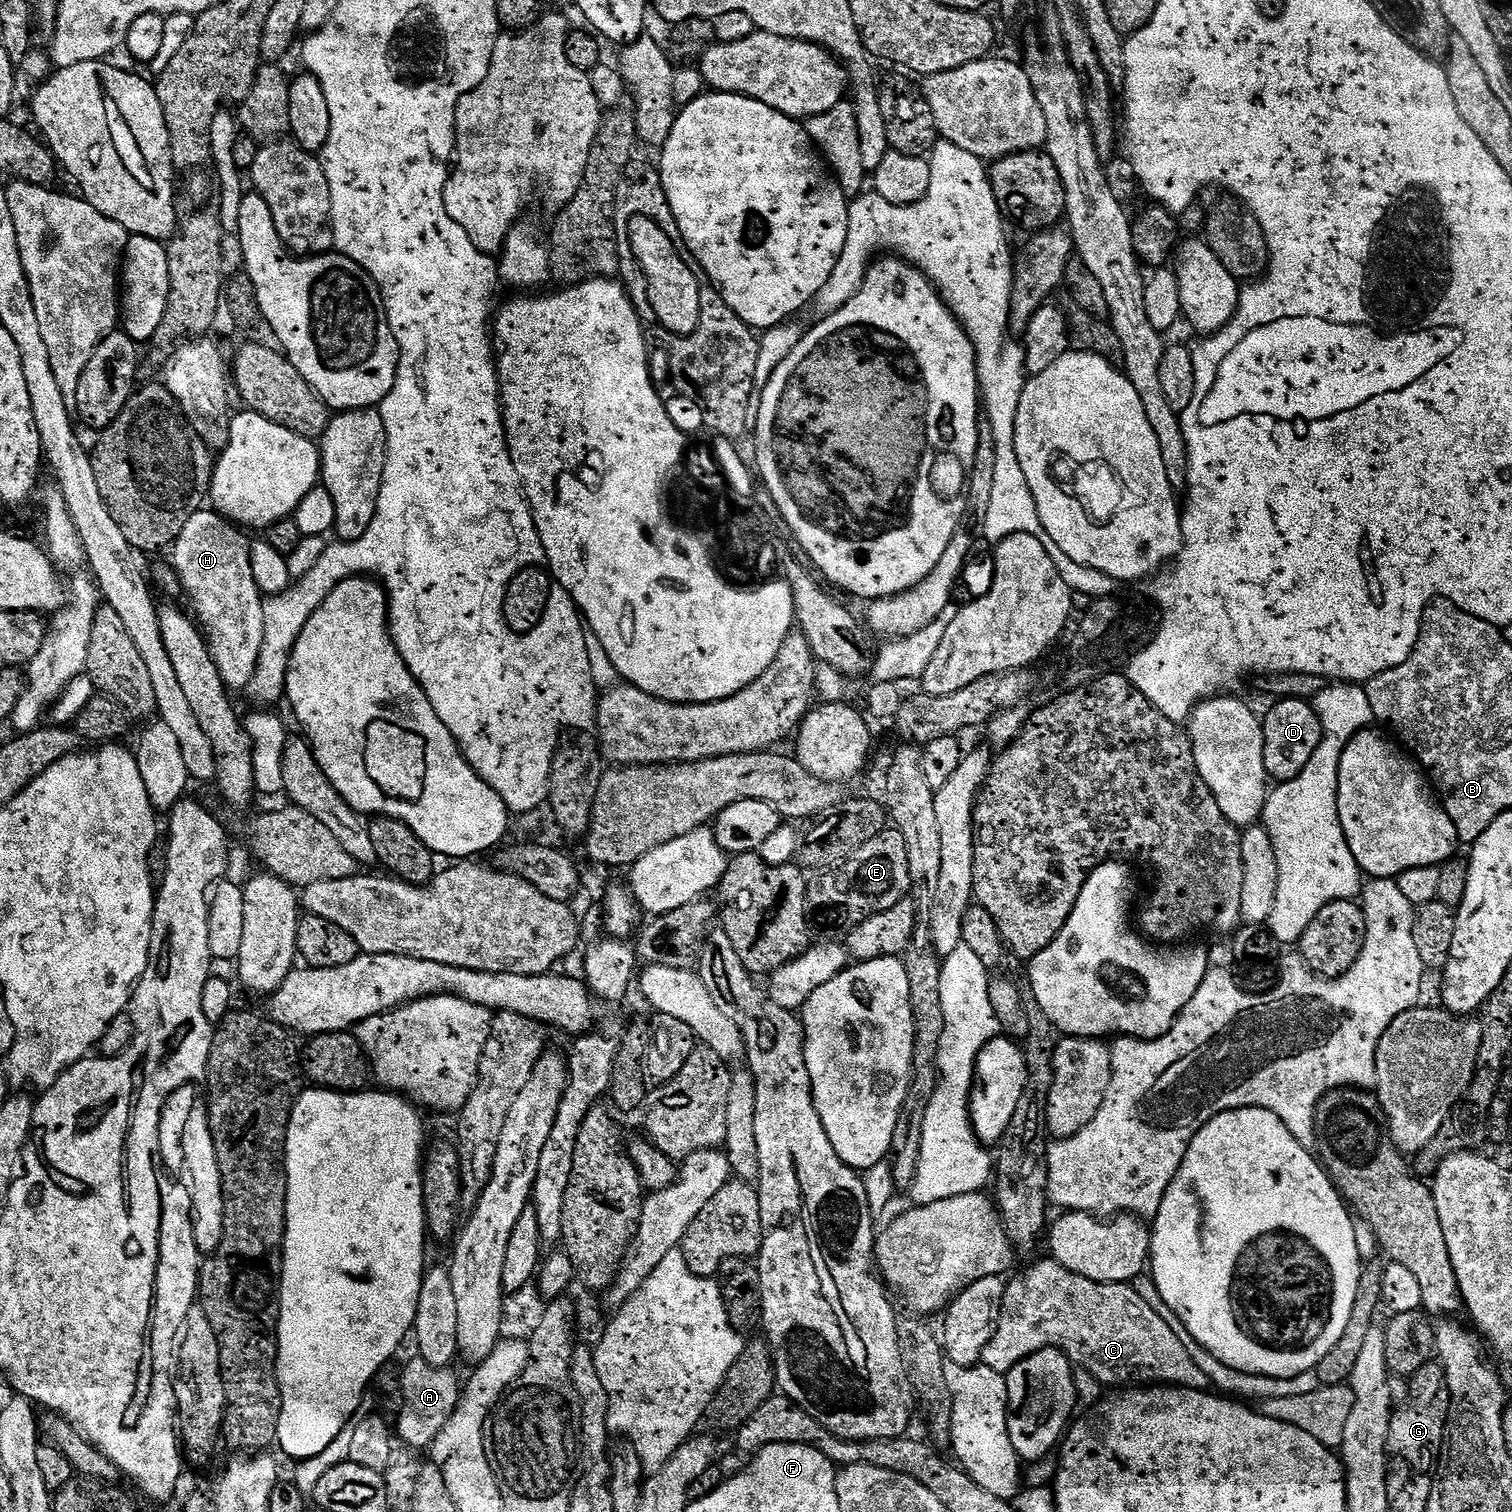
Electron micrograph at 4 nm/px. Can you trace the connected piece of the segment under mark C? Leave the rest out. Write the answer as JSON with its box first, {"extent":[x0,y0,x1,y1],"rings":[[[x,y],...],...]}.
{"extent":[980,1260,1209,1390],"rings":[[[1039,1260],[1029,1263],[1029,1268],[1021,1276],[1005,1283],[996,1329],[990,1342],[986,1342],[986,1350],[982,1350],[980,1355],[983,1367],[1006,1374],[1018,1362],[1038,1350],[1059,1348],[1077,1369],[1093,1376],[1101,1386],[1128,1386],[1136,1381],[1201,1390],[1209,1387],[1208,1376],[1202,1374],[1194,1358],[1190,1358],[1186,1346],[1182,1346],[1182,1338],[1178,1338],[1178,1334],[1174,1334],[1174,1330],[1166,1326],[1166,1321],[1132,1289],[1131,1284],[1090,1282],[1090,1278],[1082,1278],[1082,1274],[1066,1270],[1066,1266],[1062,1266],[1057,1260]]]}

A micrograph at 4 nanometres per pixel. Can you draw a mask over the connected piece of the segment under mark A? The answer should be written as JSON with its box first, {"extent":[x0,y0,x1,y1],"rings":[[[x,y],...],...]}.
{"extent":[398,1358,462,1449],"rings":[[[413,1358],[408,1365],[403,1365],[400,1378],[402,1399],[398,1405],[398,1412],[400,1412],[398,1436],[412,1448],[431,1449],[438,1434],[442,1434],[442,1426],[450,1422],[454,1410],[460,1404],[462,1380],[459,1380],[452,1371],[451,1367],[435,1368],[419,1358]]]}

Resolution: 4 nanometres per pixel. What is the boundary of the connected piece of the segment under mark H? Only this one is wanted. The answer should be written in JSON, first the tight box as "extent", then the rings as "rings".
{"extent":[170,510,265,690],"rings":[[[201,510],[192,515],[186,526],[182,526],[182,534],[178,534],[170,549],[170,563],[180,578],[180,587],[186,596],[188,592],[196,607],[195,619],[206,629],[208,649],[222,674],[224,685],[230,690],[247,689],[250,678],[254,678],[256,673],[258,654],[262,654],[264,641],[265,597],[254,582],[254,569],[250,564],[252,544],[239,531],[243,532],[231,519],[221,516],[219,511]]]}

